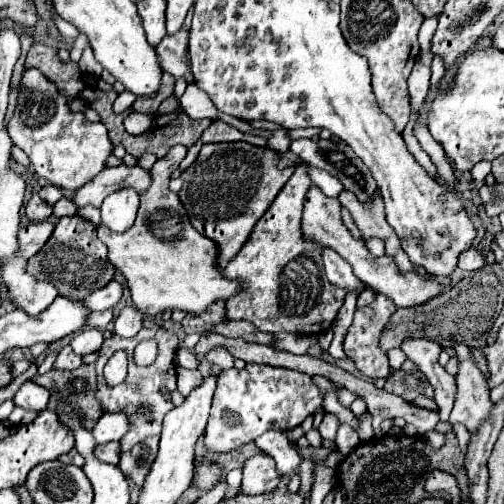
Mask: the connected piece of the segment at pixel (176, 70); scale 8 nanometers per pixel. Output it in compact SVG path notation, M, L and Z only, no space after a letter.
M179 31L174 35L166 35L163 42L157 46L161 70L171 72L175 80L191 76L186 58L188 41L189 31L186 31L186 33Z

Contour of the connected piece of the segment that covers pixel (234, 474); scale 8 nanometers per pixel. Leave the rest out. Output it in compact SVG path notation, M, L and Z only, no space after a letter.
M235 468L235 470L227 472L225 482L227 482L227 490L225 490L223 500L229 500L229 498L239 496L239 490L241 490L241 468Z

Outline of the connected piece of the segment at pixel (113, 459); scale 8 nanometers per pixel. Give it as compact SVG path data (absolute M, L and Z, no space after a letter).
M107 442L107 444L97 446L95 456L97 456L101 462L107 462L107 464L119 464L119 462L117 462L117 442Z

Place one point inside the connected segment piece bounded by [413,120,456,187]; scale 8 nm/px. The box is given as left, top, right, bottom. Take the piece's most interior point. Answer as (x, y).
(435, 151)

